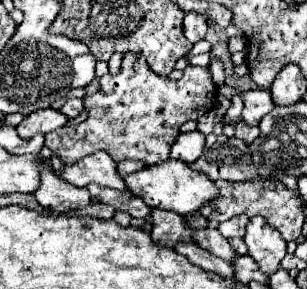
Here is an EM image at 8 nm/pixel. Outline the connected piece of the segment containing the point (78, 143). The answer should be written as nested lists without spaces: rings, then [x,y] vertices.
[[[126,54],[122,60],[120,74],[106,74],[94,78],[86,86],[86,110],[88,120],[78,126],[64,126],[60,130],[46,134],[46,146],[62,158],[64,164],[76,164],[84,156],[98,150],[108,152],[116,162],[122,160],[142,160],[148,164],[158,164],[168,160],[170,146],[180,134],[180,126],[188,120],[198,120],[202,112],[214,108],[216,84],[208,68],[186,66],[184,76],[178,82],[168,78],[156,78],[148,64],[138,54]]]

